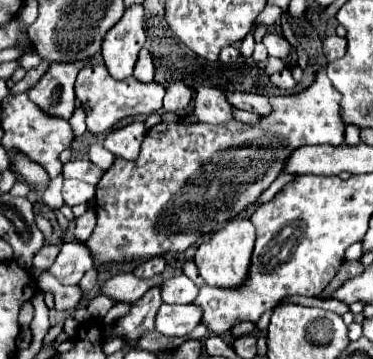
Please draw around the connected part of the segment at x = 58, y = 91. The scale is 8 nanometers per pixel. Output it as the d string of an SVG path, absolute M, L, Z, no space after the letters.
M75 61L75 63L53 63L49 71L41 77L41 81L29 89L29 99L45 113L57 113L57 117L69 119L75 109L75 77L79 69L83 69L87 61Z

